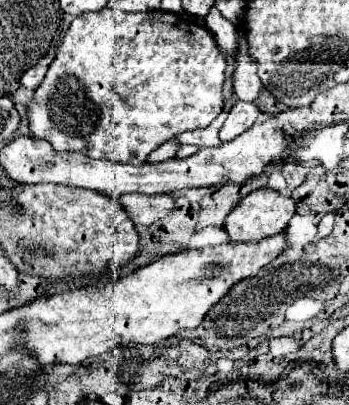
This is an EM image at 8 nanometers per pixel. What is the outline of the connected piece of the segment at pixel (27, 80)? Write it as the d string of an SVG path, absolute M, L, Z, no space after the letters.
M51 51L51 55L47 55L47 57L43 57L43 61L39 61L39 65L31 67L29 71L25 71L25 75L21 77L21 85L27 87L27 89L31 89L31 91L35 91L41 85L43 77L47 73L47 67L49 67L49 63L53 59L55 59L55 51Z

